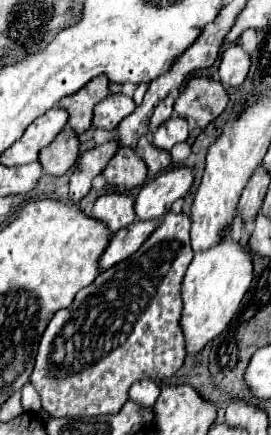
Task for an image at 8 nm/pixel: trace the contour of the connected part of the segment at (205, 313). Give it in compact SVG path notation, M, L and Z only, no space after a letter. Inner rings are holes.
M230 229L216 247L202 253L194 253L194 259L182 281L184 307L180 327L186 339L186 355L198 355L214 337L218 337L228 327L234 313L238 311L242 297L250 287L250 281L252 281L250 251L232 241Z

